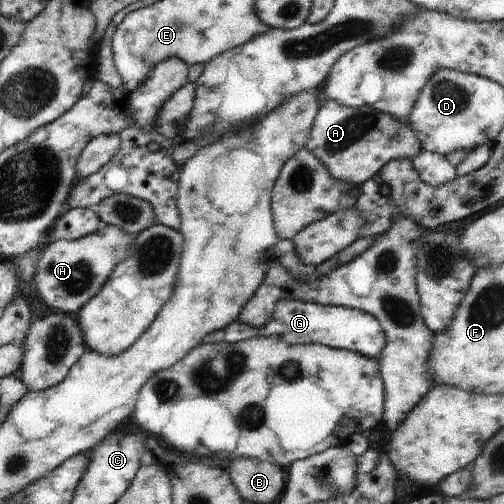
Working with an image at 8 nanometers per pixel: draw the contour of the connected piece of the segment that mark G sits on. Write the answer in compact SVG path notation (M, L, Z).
M282 299L276 304L272 318L260 328L235 320L225 328L224 341L230 344L254 337L277 337L288 344L322 344L349 350L379 360L386 346L386 334L372 314L343 306L306 303L298 299Z

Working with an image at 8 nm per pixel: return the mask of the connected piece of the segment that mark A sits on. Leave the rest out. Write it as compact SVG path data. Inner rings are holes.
M329 99L323 100L320 110L316 113L310 132L310 140L308 140L306 148L328 168L328 172L336 180L351 182L359 186L364 184L366 180L370 180L370 178L379 174L380 169L390 160L413 159L421 150L420 143L409 124L404 124L398 118L378 112L366 105L350 108L338 104L336 100Z

